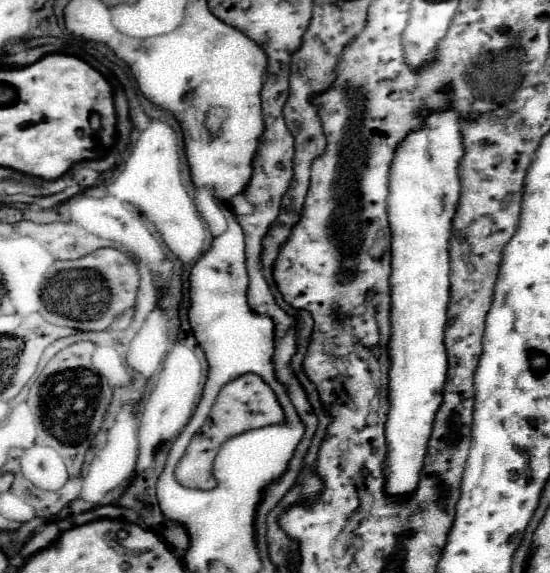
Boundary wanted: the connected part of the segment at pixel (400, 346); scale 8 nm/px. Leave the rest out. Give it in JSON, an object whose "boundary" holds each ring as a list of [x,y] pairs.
{"boundary":[[[455,108],[429,112],[423,116],[423,126],[409,132],[395,150],[389,168],[389,198],[387,214],[393,236],[391,244],[391,340],[389,340],[389,414],[385,424],[385,438],[389,454],[385,460],[387,494],[411,494],[419,482],[427,442],[431,436],[435,412],[441,404],[441,392],[447,376],[447,354],[443,332],[447,324],[449,304],[449,238],[451,222],[457,210],[461,184],[459,162],[463,158],[463,136],[459,126],[459,112]]]}

